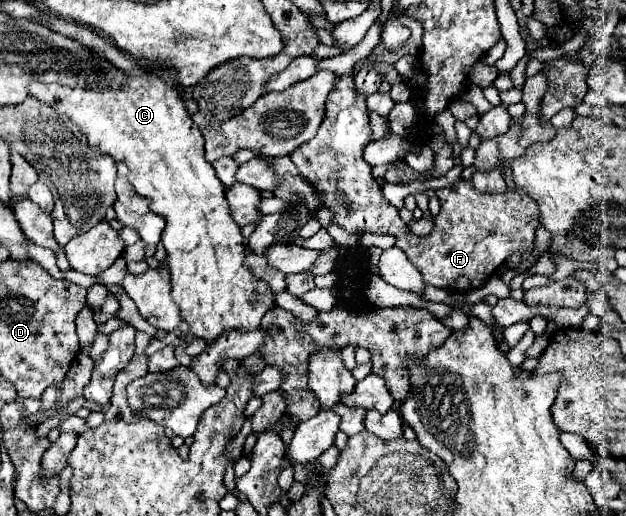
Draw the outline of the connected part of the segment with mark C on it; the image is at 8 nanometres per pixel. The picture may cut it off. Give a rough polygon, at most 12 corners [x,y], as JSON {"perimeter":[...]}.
{"perimeter":[[174,79],[30,83],[166,219],[212,345],[274,307]]}

